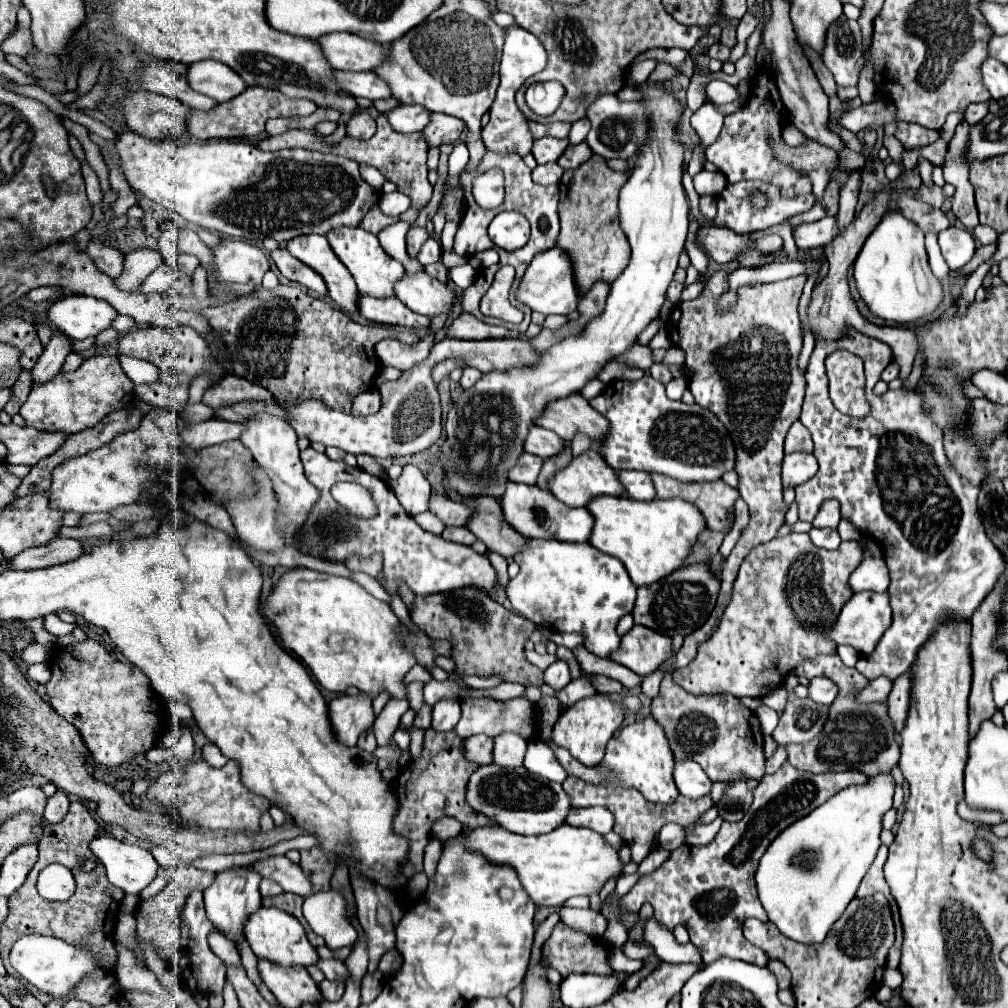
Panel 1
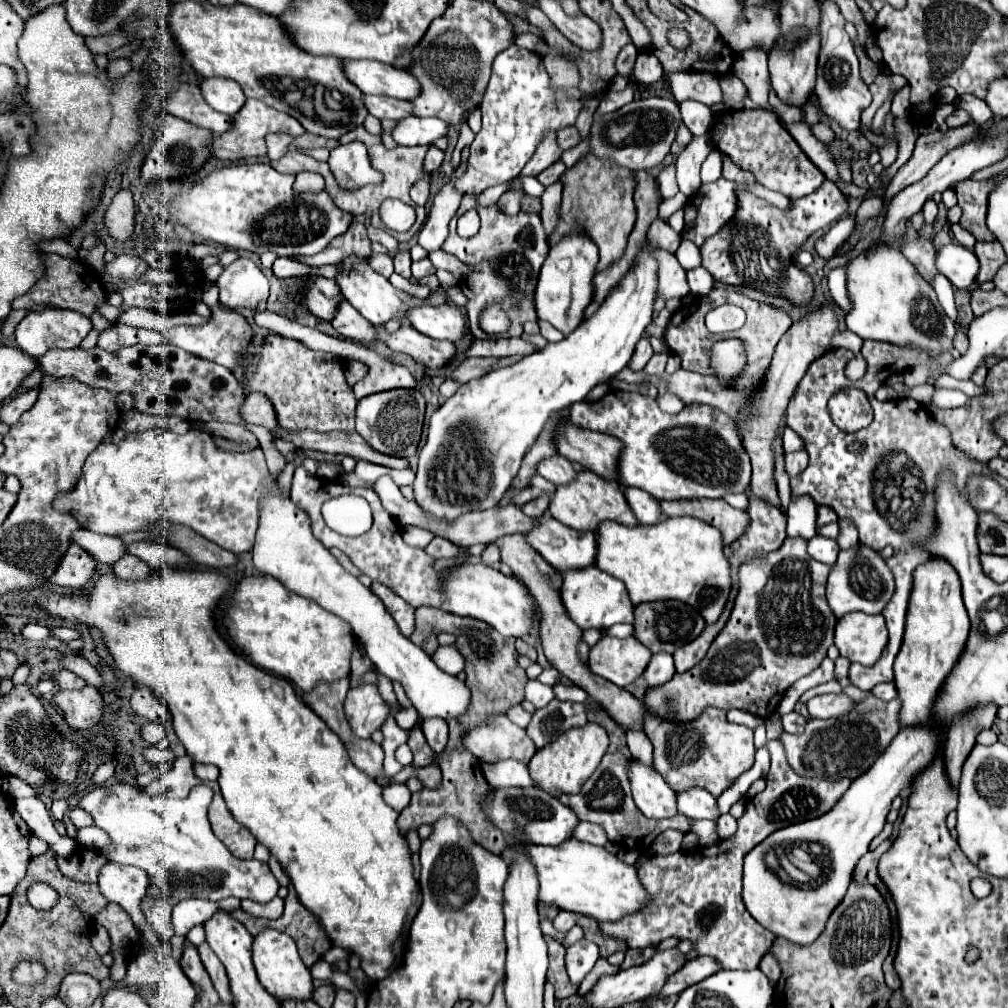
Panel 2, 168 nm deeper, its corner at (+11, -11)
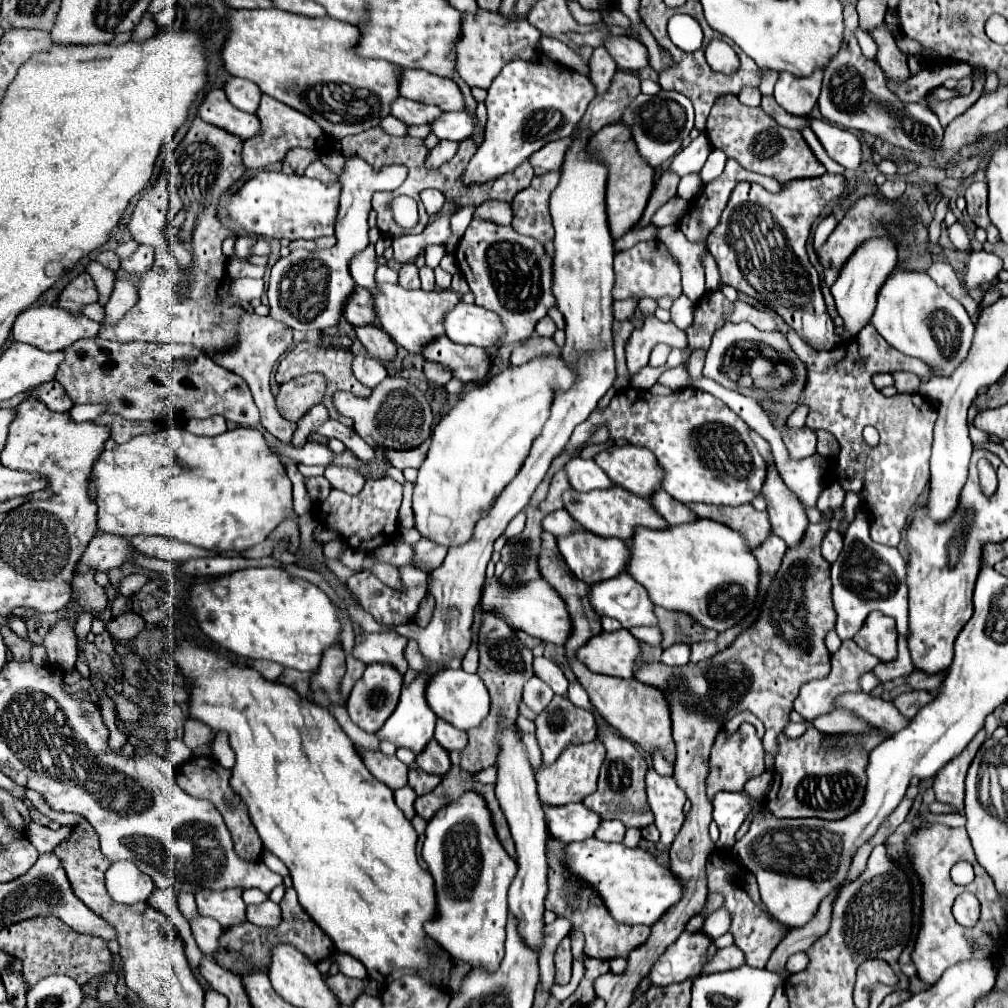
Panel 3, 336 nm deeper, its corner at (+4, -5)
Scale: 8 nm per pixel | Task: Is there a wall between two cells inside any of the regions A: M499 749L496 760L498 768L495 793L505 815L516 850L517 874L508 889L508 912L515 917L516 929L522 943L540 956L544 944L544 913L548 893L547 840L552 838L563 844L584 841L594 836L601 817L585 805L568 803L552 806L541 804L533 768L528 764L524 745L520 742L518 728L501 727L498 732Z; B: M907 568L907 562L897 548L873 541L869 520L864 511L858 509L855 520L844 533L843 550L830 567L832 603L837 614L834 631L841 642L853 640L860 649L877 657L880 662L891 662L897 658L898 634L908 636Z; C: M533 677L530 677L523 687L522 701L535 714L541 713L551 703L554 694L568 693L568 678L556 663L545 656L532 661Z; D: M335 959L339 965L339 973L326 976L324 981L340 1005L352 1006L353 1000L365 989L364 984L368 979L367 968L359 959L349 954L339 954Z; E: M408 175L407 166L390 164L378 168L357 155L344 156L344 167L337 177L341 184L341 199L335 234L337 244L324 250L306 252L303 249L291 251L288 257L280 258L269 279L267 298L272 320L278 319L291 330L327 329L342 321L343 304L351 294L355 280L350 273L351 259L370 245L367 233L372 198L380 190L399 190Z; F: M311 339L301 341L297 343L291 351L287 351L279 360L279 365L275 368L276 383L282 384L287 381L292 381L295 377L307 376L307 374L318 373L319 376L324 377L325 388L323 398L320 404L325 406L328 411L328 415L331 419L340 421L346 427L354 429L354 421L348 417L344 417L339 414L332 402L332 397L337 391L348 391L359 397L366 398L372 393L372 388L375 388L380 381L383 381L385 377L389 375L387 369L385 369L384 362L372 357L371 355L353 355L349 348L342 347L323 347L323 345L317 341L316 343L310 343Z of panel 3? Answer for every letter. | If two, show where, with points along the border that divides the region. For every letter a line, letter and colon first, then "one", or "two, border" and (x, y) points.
A: two, border (542, 804), (546, 829), (550, 837)
B: two, border (898, 633), (895, 622), (889, 615), (873, 610), (864, 619), (852, 639)
C: two, border (534, 676), (536, 675), (546, 682), (554, 693)
D: two, border (339, 972), (355, 978), (361, 978), (364, 981)
E: one
F: two, border (354, 355), (350, 363), (352, 374), (363, 384), (371, 388)

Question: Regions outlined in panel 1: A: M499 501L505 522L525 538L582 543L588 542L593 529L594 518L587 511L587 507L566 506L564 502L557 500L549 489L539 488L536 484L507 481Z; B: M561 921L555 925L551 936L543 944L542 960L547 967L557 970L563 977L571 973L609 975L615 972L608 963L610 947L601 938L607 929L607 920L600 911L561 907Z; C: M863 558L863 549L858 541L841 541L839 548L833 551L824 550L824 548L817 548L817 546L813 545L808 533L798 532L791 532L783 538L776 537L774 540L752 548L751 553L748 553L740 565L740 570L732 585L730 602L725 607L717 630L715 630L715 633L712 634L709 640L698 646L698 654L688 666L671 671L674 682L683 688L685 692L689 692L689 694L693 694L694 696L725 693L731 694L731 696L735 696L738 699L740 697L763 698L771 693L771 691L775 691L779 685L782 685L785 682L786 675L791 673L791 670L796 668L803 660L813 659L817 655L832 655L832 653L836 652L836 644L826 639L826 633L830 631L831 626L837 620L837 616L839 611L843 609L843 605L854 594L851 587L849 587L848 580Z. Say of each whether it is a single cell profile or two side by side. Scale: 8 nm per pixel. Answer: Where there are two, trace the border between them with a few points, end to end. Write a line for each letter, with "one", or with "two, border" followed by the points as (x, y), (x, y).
A: one
B: two, border (561, 921), (574, 929), (600, 937)
C: one

